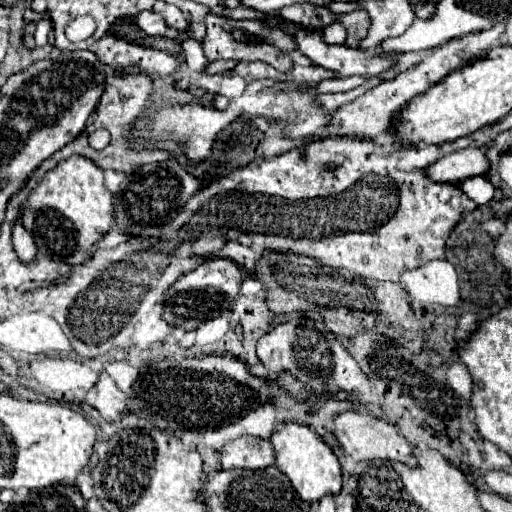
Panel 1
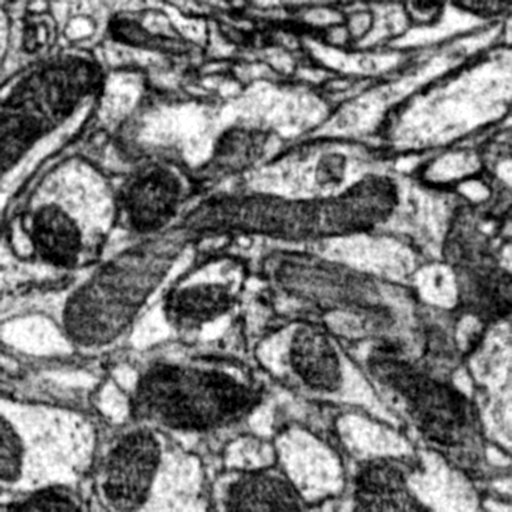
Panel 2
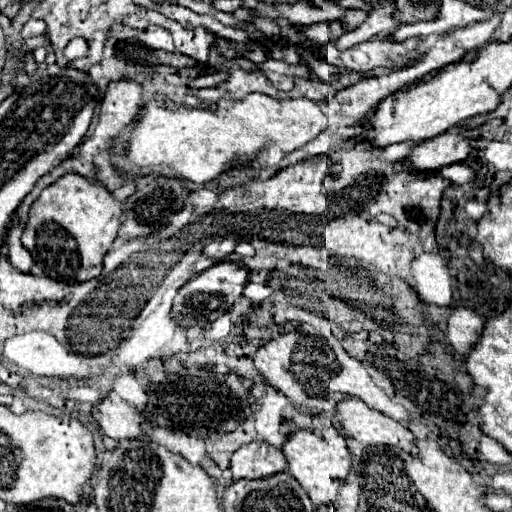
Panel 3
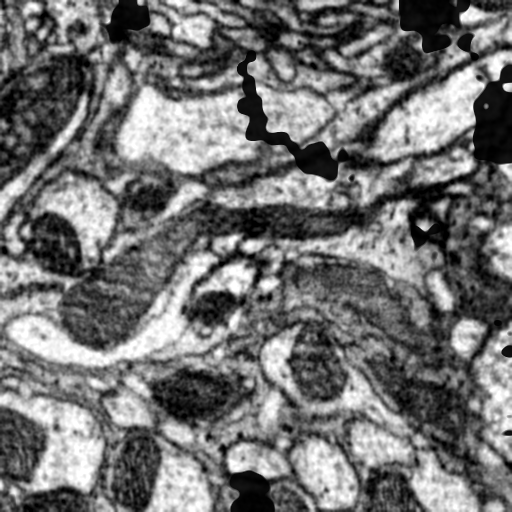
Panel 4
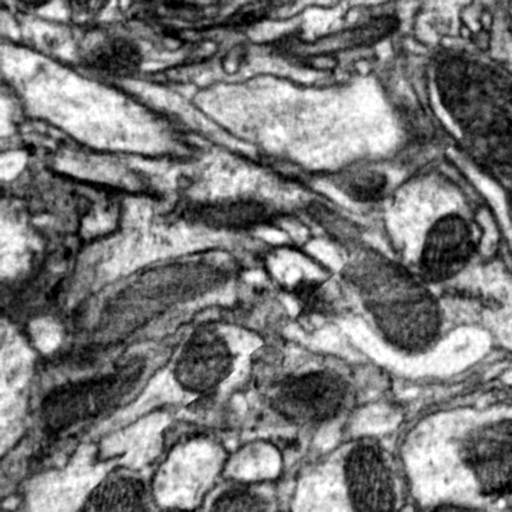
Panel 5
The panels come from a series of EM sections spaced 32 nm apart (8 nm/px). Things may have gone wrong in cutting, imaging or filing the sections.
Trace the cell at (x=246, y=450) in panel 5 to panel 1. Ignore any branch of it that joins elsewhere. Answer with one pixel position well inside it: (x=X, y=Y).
(x=245, y=452)

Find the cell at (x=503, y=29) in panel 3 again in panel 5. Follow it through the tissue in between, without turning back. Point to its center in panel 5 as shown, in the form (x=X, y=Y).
(x=4, y=22)

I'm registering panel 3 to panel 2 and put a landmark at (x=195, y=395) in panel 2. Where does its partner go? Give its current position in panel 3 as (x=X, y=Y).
(x=199, y=404)

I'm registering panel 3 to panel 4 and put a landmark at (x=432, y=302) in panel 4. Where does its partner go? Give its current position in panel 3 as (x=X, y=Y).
(x=426, y=296)

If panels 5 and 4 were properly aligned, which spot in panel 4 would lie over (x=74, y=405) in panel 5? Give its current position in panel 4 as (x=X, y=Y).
(x=438, y=410)

